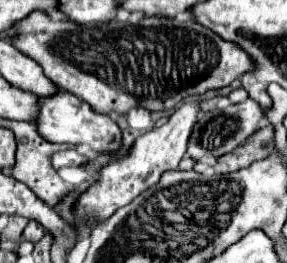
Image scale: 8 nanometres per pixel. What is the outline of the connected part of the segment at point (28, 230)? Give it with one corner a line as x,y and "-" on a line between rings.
28,222
28,226
24,228
24,234
22,234
26,240
30,242
38,242
42,236
44,236
44,228
36,222

